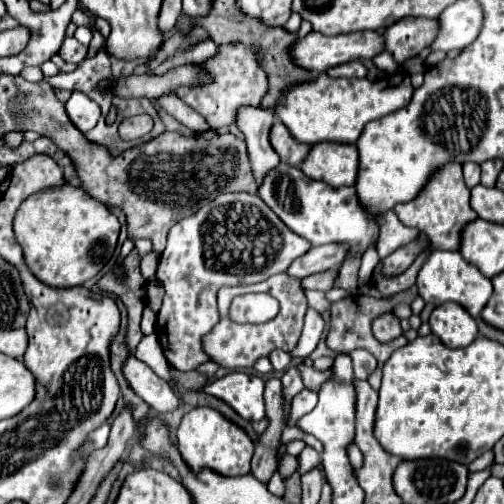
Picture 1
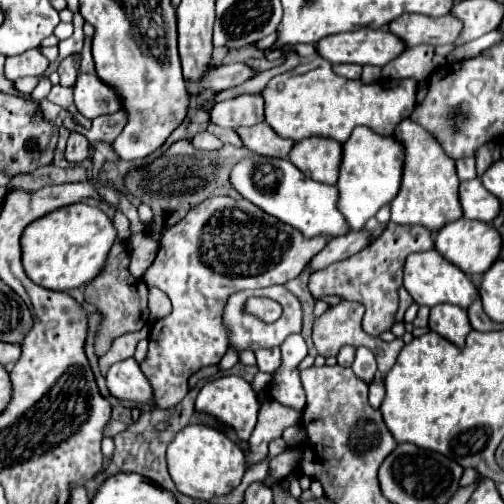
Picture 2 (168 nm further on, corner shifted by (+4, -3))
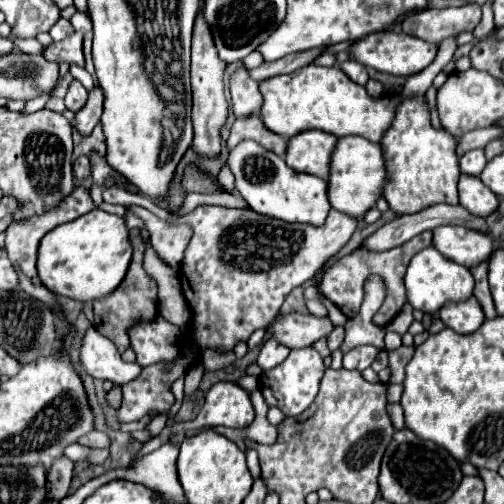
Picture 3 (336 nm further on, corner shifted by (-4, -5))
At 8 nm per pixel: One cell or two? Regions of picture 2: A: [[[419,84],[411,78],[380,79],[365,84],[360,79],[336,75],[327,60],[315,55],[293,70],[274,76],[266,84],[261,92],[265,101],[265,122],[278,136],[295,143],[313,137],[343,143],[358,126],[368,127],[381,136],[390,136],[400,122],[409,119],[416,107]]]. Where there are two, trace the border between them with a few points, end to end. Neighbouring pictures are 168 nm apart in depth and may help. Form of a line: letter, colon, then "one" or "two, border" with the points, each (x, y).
A: one

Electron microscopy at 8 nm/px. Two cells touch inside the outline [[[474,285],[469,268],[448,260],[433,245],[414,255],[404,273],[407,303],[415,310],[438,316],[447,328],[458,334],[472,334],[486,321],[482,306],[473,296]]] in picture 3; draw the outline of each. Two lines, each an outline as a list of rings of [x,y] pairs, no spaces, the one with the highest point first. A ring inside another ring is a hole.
[[[434,246],[420,250],[410,260],[404,273],[404,286],[407,303],[415,310],[422,310],[425,314],[437,316],[440,308],[450,300],[458,302],[473,295],[475,280],[466,266],[456,264],[453,260],[442,256]]]
[[[473,295],[458,302],[450,300],[440,308],[437,316],[458,334],[472,334],[486,321],[482,306]]]

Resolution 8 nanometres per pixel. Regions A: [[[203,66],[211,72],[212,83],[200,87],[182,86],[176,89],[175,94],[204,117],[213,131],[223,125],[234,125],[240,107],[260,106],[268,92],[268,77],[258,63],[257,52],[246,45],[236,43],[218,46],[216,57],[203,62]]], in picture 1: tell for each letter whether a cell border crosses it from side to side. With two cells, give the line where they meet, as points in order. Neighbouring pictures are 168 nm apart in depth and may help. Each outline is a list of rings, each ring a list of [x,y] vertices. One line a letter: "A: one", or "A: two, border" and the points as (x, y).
A: one

